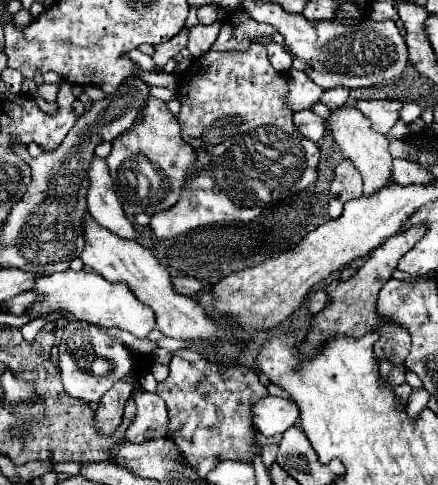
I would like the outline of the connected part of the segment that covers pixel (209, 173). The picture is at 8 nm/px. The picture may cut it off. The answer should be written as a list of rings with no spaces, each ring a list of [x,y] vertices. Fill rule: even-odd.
[[[254,43],[248,53],[242,55],[208,51],[190,63],[190,67],[180,75],[178,99],[182,111],[178,121],[182,125],[182,139],[196,151],[196,163],[194,171],[186,177],[178,203],[172,209],[152,215],[150,227],[156,237],[170,239],[184,231],[214,223],[252,221],[268,205],[316,185],[320,149],[314,141],[294,129],[292,111],[288,111],[284,101],[286,93],[288,85],[284,73],[278,73],[270,65],[262,43]]]

